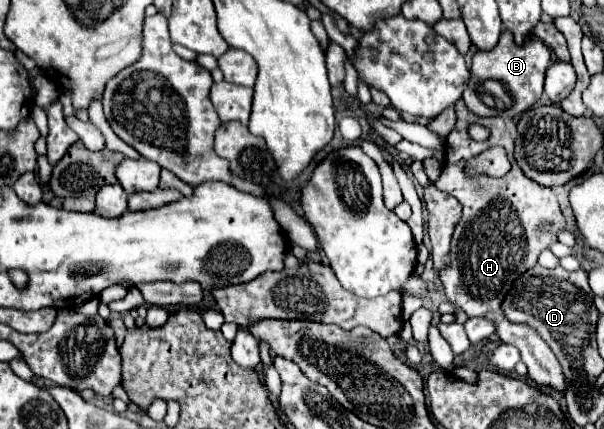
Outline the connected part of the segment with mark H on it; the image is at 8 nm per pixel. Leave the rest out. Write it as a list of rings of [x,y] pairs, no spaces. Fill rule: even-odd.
[[[463,100],[455,104],[455,112],[457,124],[447,136],[443,172],[435,182],[441,192],[451,194],[463,206],[463,218],[457,224],[451,240],[451,266],[441,272],[445,296],[467,316],[491,318],[497,324],[501,342],[513,344],[521,350],[521,360],[529,368],[529,378],[537,386],[551,386],[557,392],[565,392],[567,382],[561,364],[551,348],[531,326],[509,322],[501,310],[501,302],[507,290],[513,286],[515,278],[535,266],[541,250],[549,248],[551,242],[557,240],[557,232],[565,228],[565,218],[559,210],[559,202],[549,188],[531,182],[531,178],[527,178],[523,170],[519,170],[513,158],[513,136],[509,134],[503,118],[479,118],[467,110]],[[473,122],[483,124],[491,130],[491,138],[487,142],[475,142],[469,138],[467,126]],[[489,146],[505,146],[511,170],[501,178],[491,178],[487,174],[467,176],[465,166],[471,158],[475,158],[475,150],[487,150]]]

